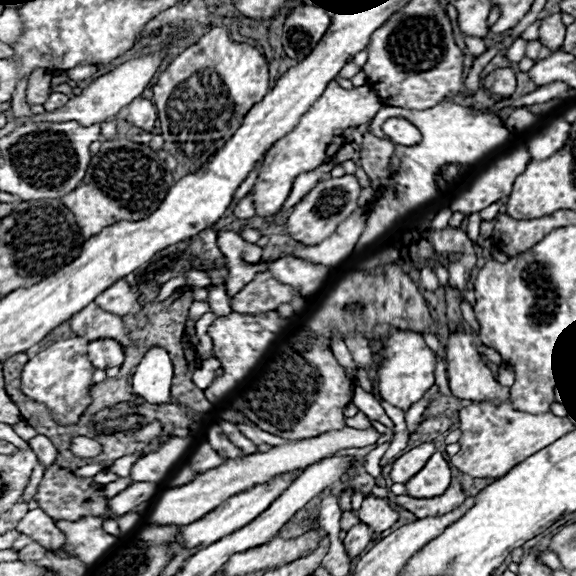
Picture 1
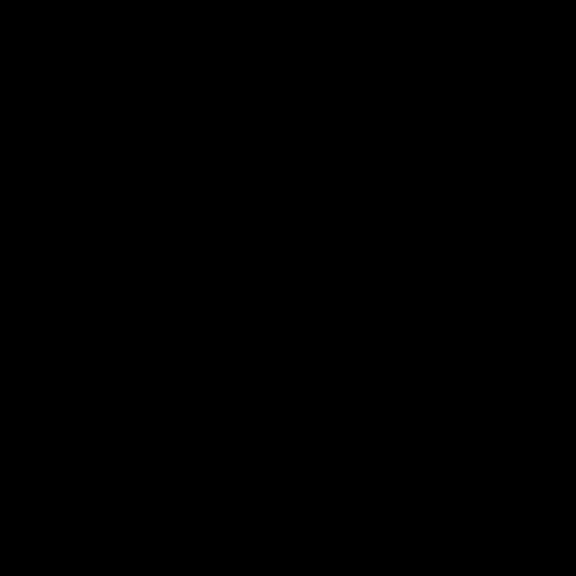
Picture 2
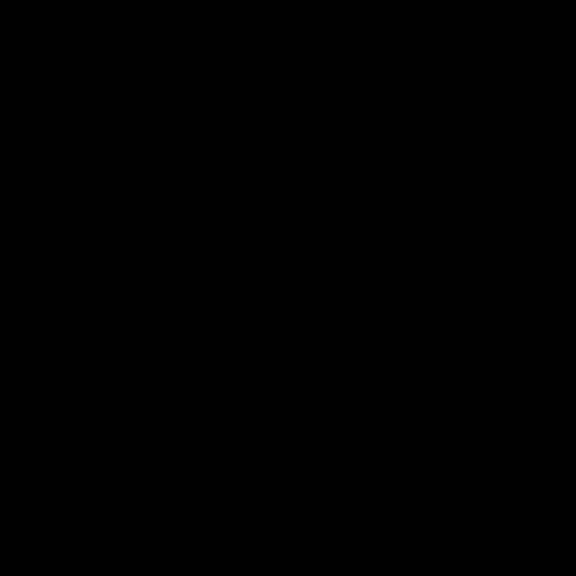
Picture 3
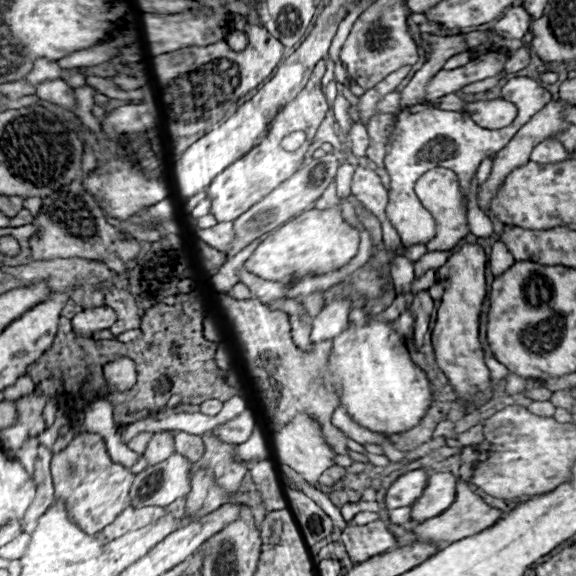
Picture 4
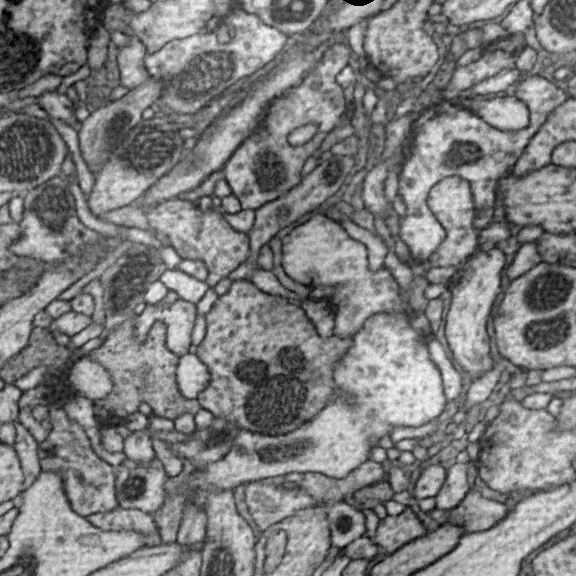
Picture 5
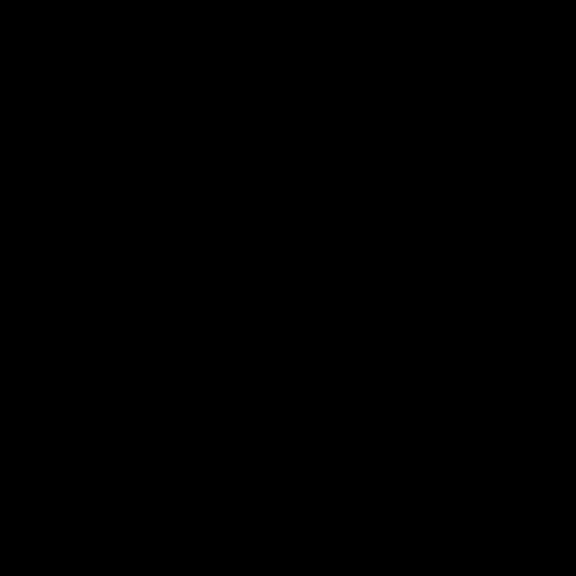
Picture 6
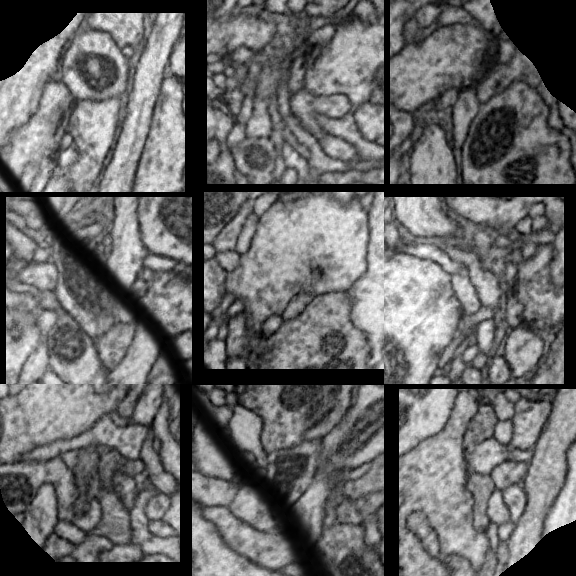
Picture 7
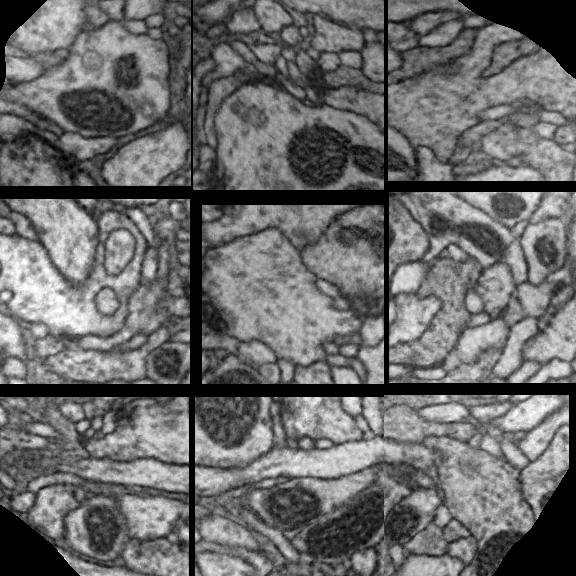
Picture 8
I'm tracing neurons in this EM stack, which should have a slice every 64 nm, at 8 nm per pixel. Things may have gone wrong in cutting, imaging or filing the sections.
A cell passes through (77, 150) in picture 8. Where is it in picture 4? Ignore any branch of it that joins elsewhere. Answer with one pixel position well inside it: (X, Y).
(502, 258)

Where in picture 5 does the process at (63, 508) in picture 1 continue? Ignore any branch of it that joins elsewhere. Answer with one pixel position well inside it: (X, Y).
(90, 483)

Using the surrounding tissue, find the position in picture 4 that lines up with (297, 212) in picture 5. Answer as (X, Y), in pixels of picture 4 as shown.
(282, 213)

